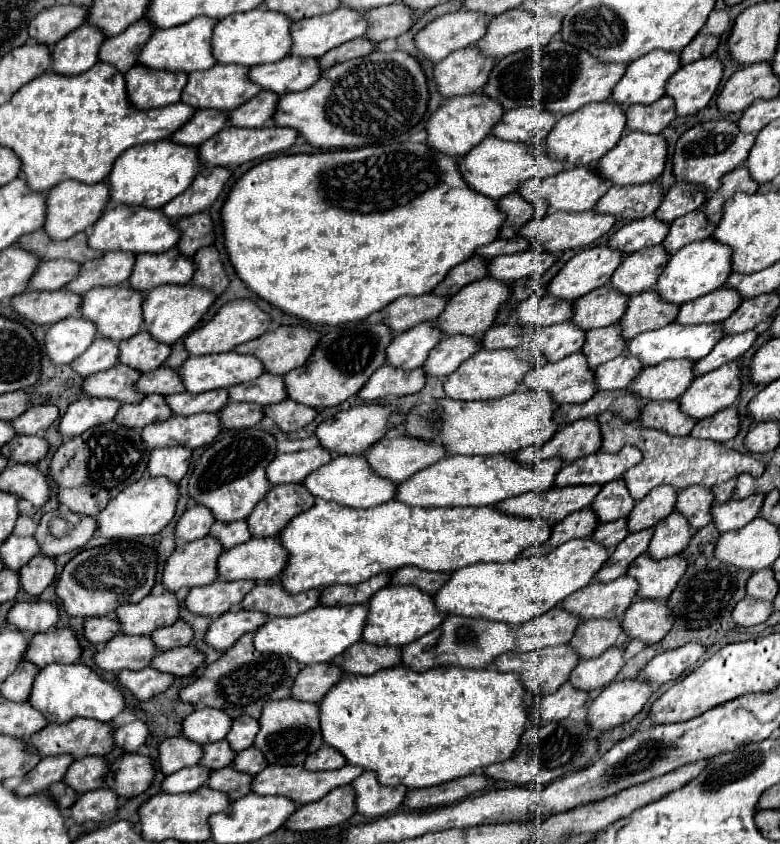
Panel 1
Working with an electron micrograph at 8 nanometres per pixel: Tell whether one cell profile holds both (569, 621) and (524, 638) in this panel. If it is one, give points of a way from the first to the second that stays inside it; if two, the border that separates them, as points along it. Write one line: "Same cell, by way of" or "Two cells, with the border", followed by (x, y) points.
Same cell, by way of (548, 640), (524, 639)

